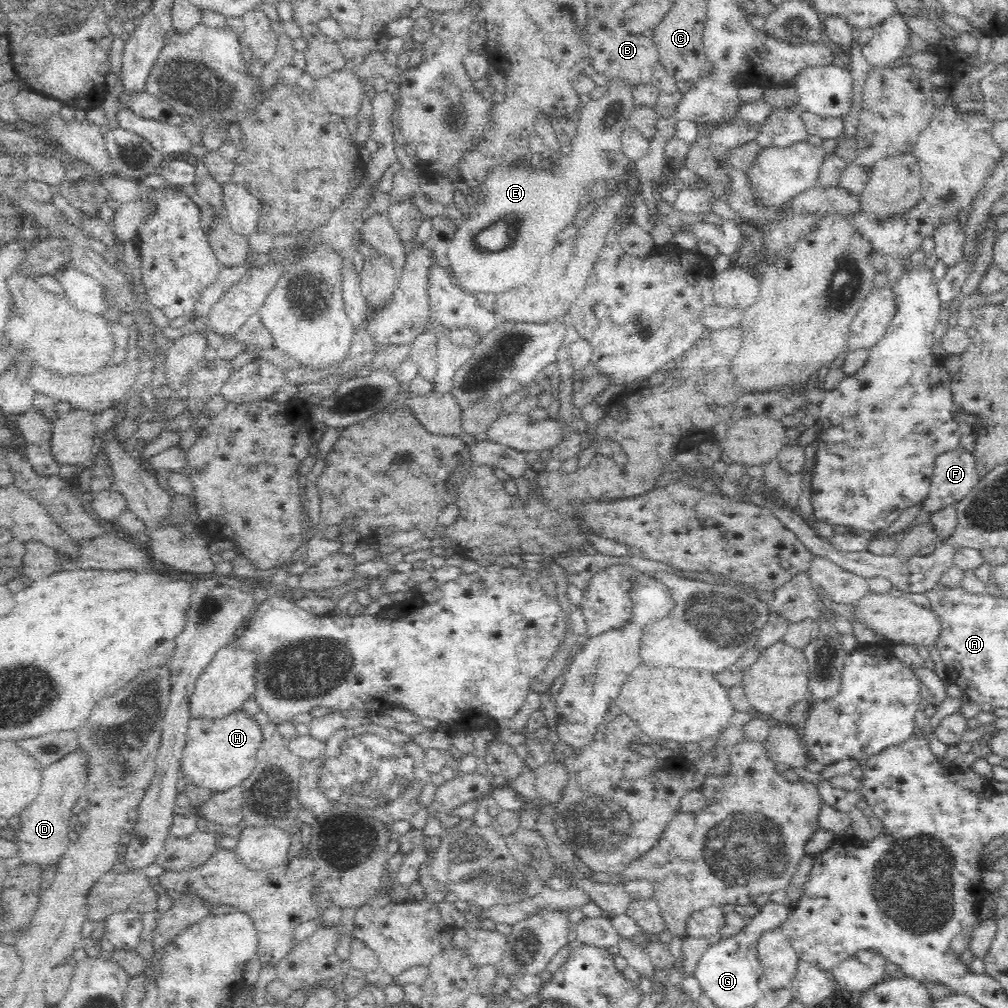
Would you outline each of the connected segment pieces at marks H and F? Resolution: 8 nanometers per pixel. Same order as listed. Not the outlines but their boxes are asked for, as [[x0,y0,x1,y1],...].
[[181,709,263,792],[921,446,980,515]]

